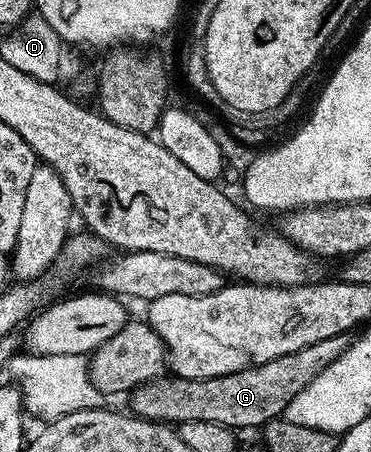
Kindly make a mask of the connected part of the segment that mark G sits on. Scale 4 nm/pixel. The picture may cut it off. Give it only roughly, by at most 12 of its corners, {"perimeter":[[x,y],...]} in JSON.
{"perimeter":[[349,333],[211,379],[133,390],[142,421],[260,430],[339,355]]}

